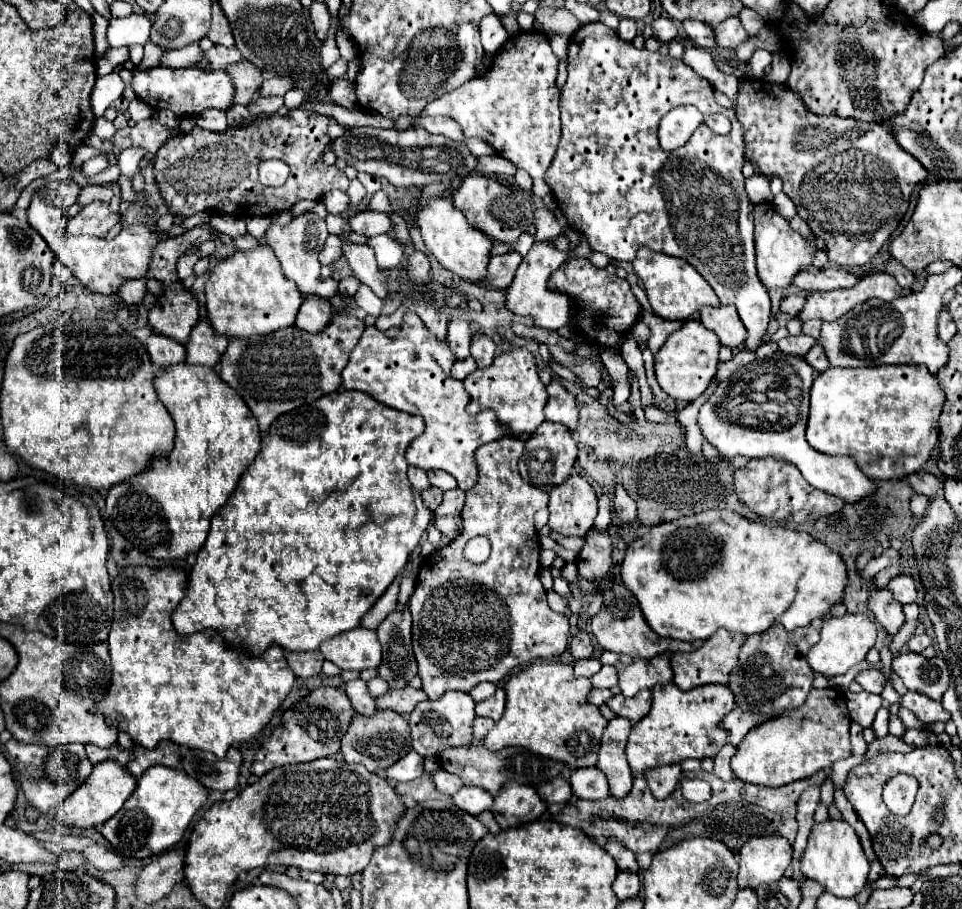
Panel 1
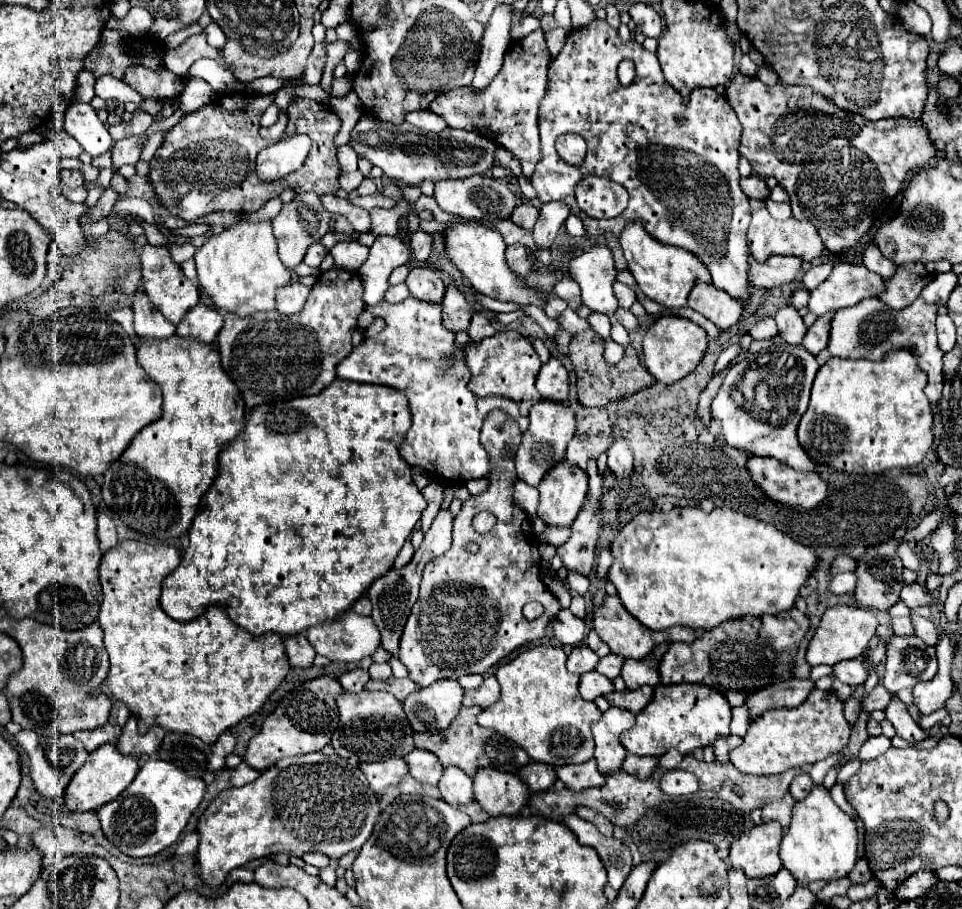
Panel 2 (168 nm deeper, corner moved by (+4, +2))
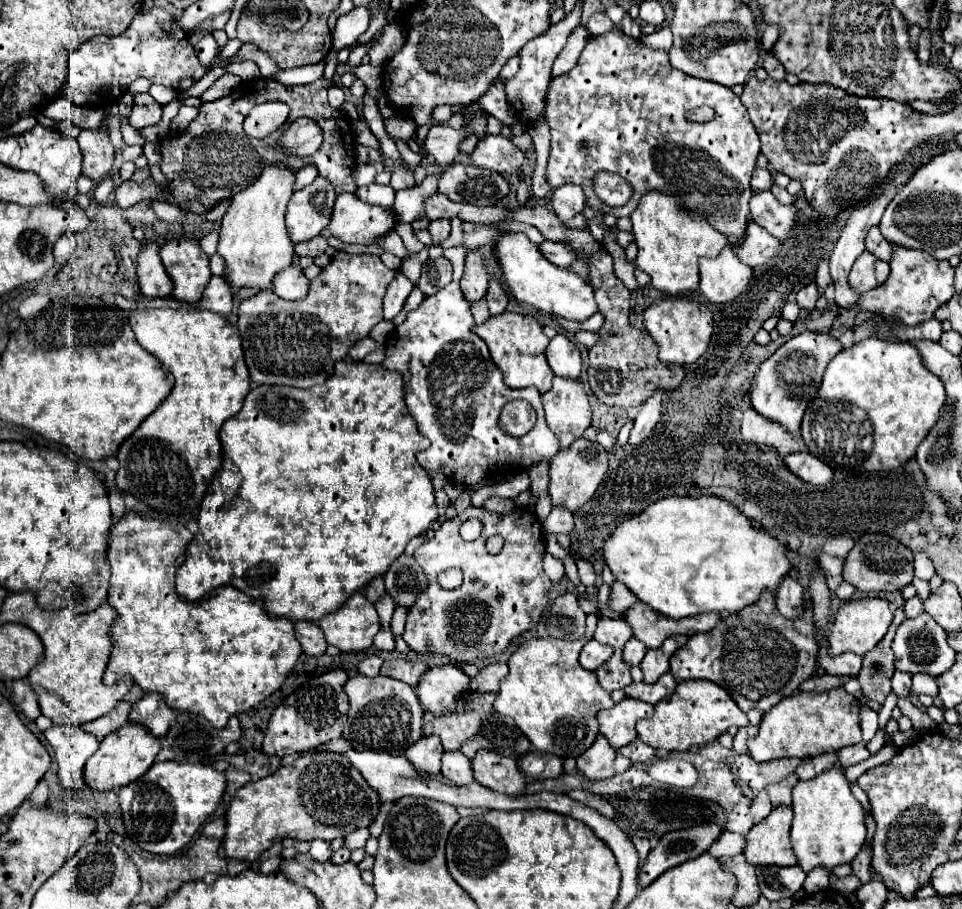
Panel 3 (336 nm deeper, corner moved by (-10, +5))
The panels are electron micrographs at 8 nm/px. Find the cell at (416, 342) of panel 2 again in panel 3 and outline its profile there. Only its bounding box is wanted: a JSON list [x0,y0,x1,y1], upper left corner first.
[381,282,559,486]

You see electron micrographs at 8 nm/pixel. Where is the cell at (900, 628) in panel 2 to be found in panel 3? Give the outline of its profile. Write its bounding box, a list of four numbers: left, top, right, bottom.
[903,596,923,618]

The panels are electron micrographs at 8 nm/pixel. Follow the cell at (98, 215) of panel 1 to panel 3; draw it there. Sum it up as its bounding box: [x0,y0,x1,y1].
[115,180,159,208]

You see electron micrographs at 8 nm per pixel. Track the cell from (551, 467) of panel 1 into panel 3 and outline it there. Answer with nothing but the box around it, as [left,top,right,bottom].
[543,378,591,448]

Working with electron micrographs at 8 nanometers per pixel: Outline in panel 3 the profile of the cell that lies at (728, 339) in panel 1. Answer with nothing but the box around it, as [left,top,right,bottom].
[699,248,753,304]

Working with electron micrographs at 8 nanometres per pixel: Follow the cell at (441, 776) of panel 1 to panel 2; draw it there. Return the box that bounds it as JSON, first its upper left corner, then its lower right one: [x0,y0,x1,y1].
[405,749,443,785]

